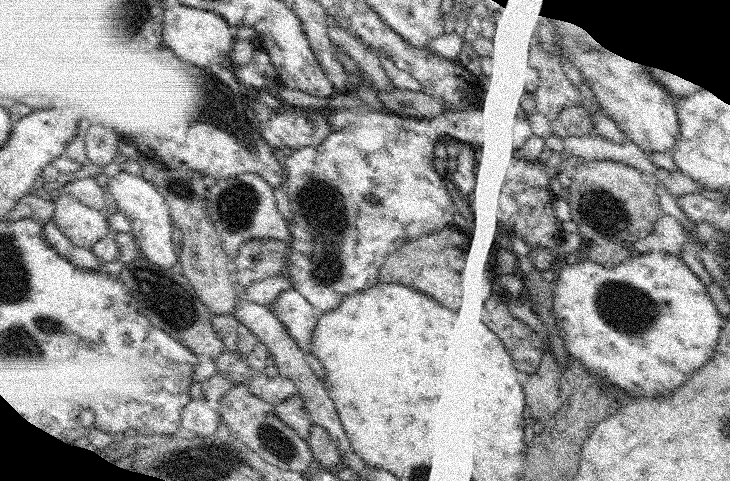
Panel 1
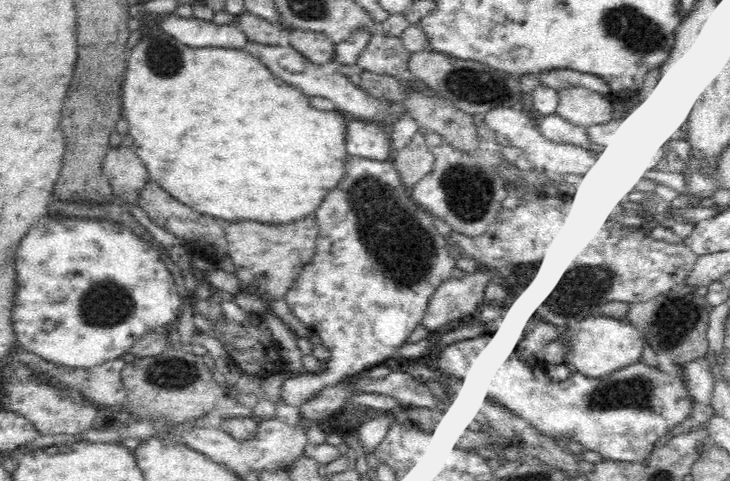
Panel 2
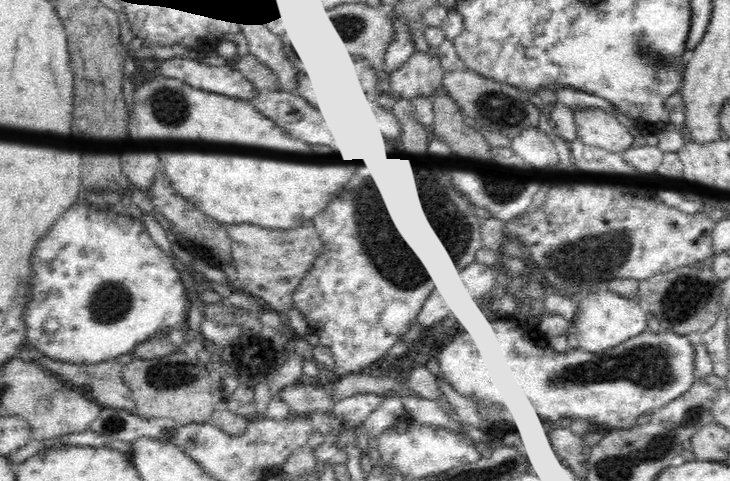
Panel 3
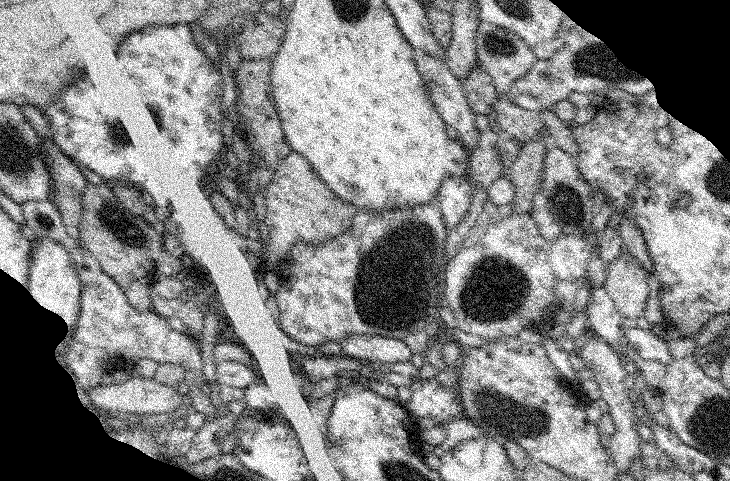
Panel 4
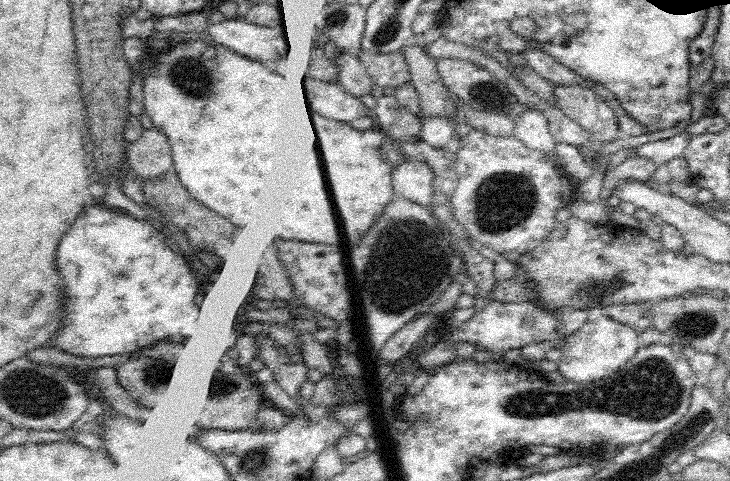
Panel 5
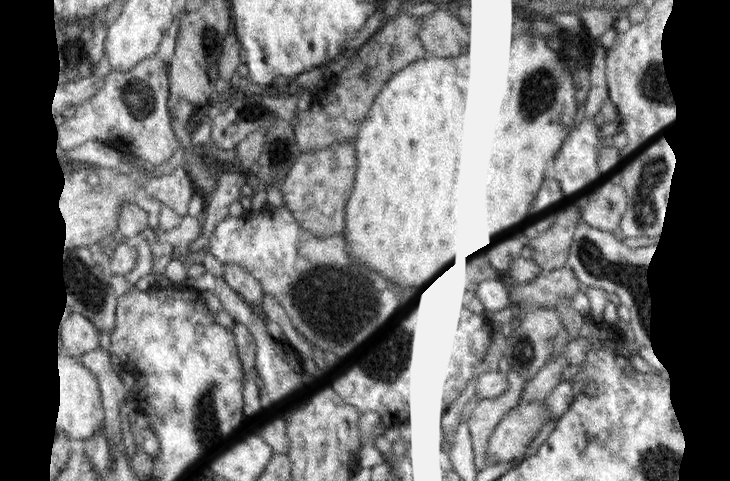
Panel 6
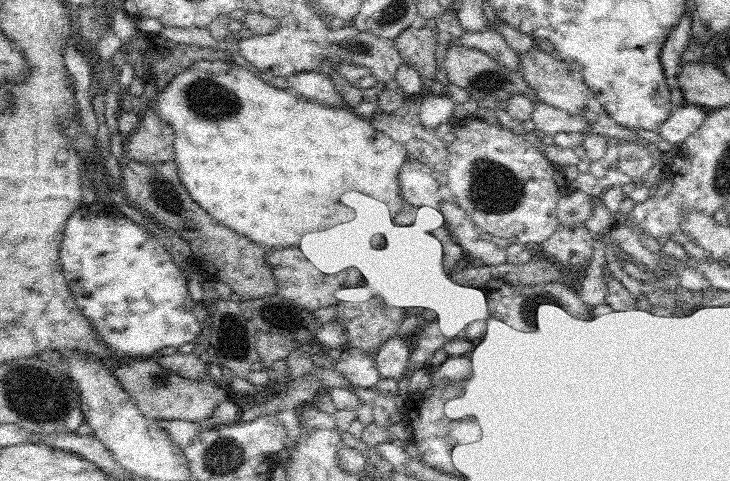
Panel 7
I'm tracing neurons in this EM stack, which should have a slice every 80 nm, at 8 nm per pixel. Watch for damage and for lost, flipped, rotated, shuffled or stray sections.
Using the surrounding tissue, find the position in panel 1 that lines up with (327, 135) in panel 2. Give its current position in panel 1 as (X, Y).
(324, 331)

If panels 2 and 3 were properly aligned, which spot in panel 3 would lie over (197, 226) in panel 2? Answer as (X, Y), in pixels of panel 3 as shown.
(200, 226)

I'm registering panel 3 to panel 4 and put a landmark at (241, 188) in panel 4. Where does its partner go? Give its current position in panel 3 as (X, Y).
(223, 290)

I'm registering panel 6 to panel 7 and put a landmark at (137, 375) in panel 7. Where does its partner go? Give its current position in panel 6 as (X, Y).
(216, 14)

